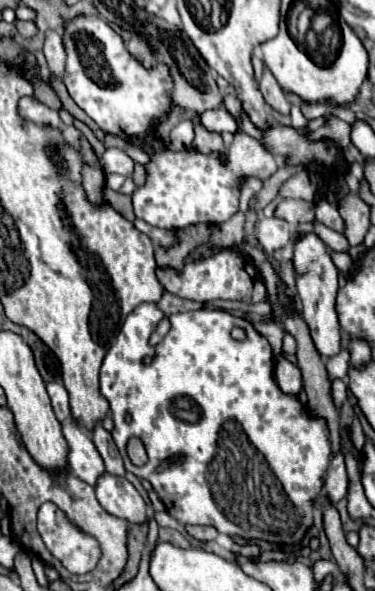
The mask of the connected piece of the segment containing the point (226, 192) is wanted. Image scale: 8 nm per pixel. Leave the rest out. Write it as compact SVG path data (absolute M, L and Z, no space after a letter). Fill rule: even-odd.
M237 132L233 144L225 148L225 162L219 158L219 154L215 154L215 158L211 158L209 154L199 154L195 148L183 150L183 152L173 152L173 150L165 148L161 152L151 154L151 162L145 168L147 168L147 182L145 182L145 186L135 188L135 192L133 192L135 216L145 220L151 226L173 230L173 228L195 226L201 222L223 224L239 210L241 184L253 176L259 180L269 178L277 170L277 164L275 164L273 154L261 142L257 142L255 138L251 138L243 132Z

